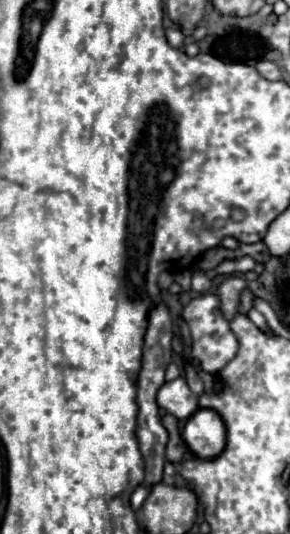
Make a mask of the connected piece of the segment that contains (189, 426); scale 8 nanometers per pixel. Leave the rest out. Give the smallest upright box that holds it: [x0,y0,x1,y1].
[182,408,226,459]

